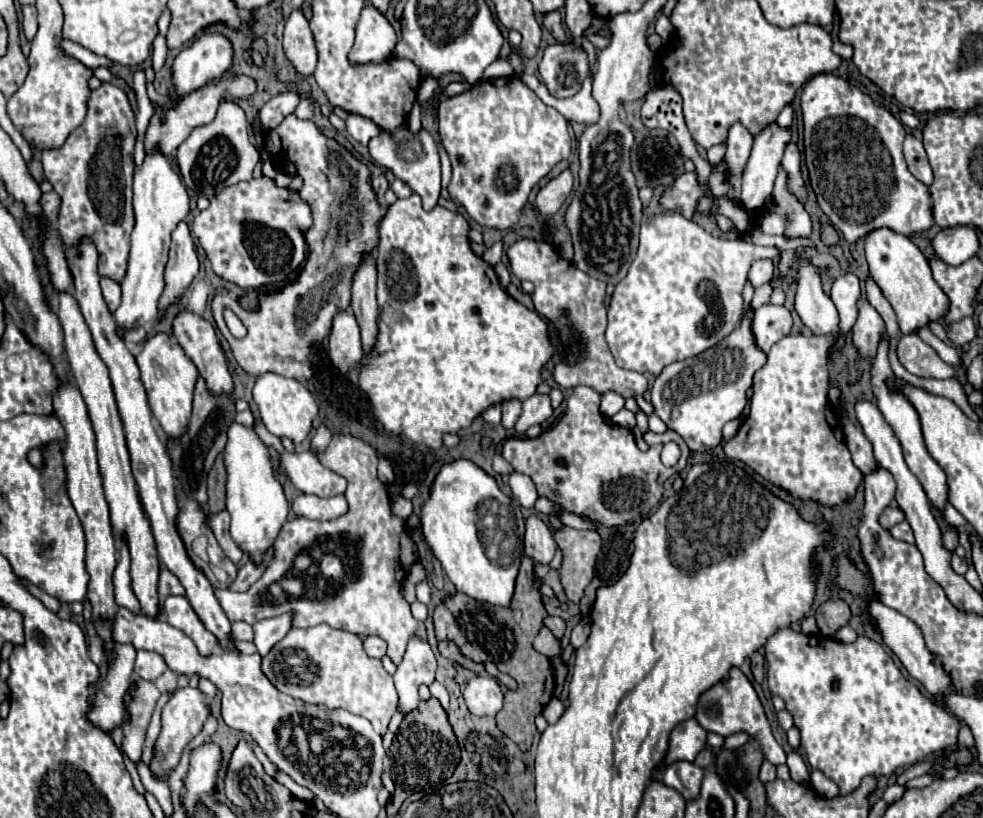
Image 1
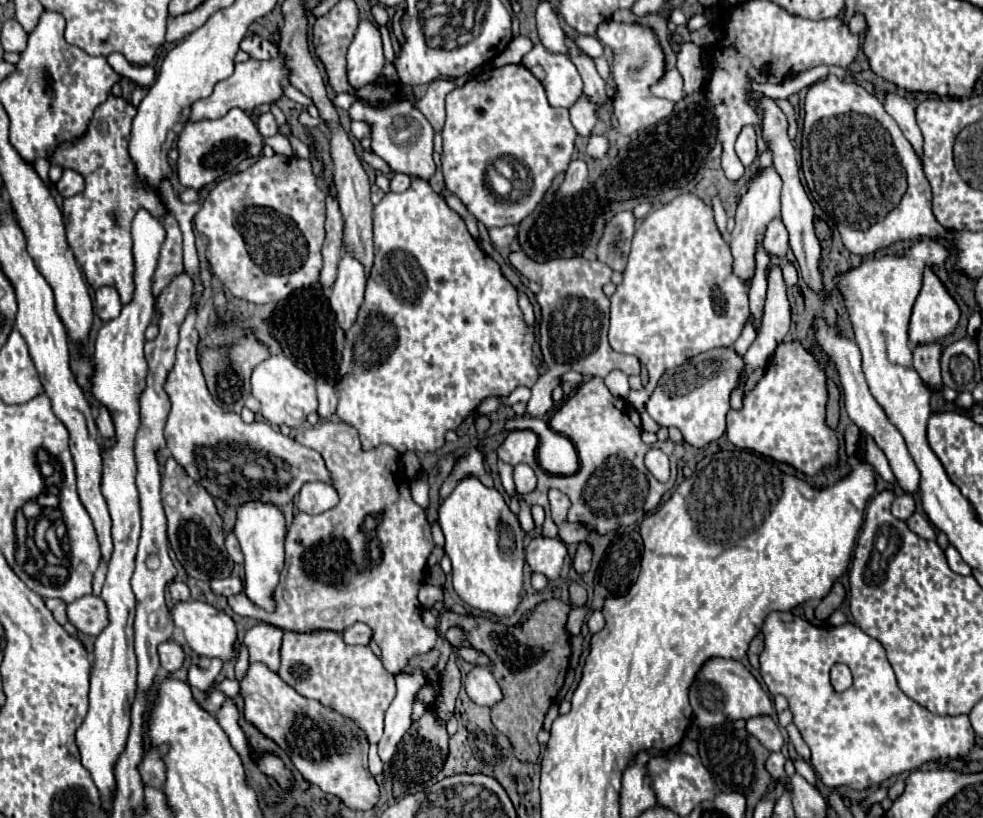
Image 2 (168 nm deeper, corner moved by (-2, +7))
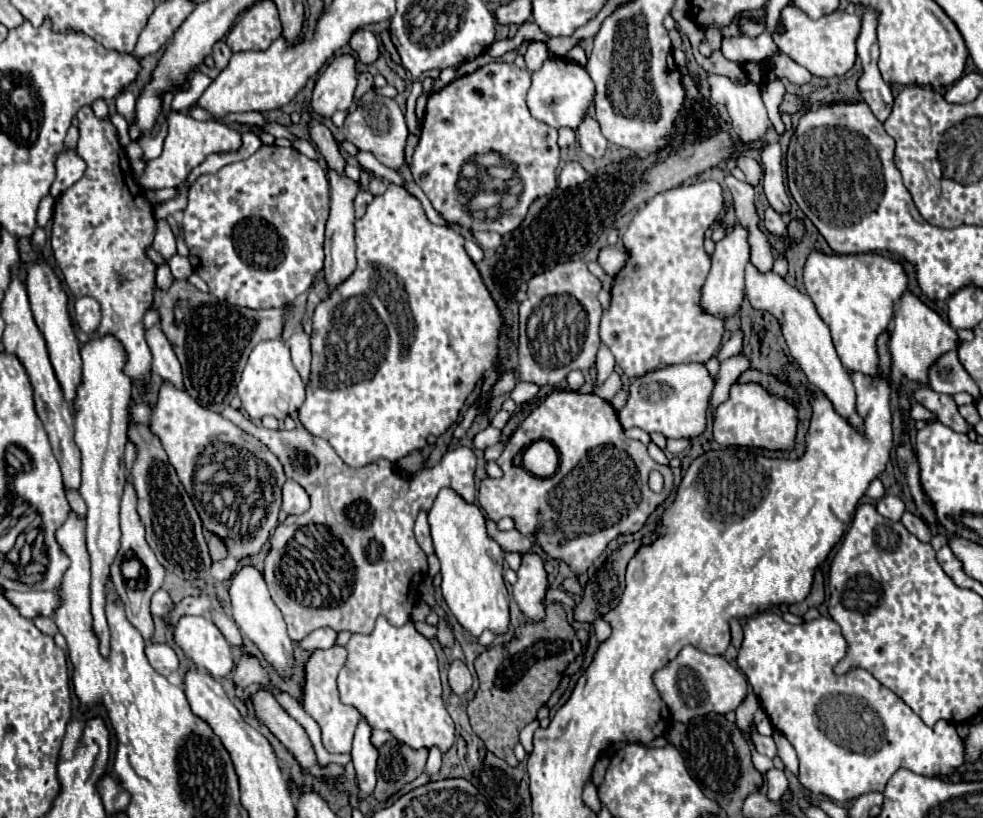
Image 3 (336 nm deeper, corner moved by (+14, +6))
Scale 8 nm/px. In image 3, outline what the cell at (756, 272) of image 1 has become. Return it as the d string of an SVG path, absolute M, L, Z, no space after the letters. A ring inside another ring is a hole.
M766 208L766 214L764 214L764 230L768 234L774 234L774 236L784 236L786 234L786 224L784 224L782 216L776 214L772 208Z

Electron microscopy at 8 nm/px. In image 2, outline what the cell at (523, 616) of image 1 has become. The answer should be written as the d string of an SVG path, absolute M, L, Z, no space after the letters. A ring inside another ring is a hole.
M548 599L534 607L532 617L524 625L504 627L494 619L480 617L480 627L476 617L462 617L454 611L446 611L440 617L440 633L446 633L450 627L460 627L468 637L470 645L482 651L492 663L492 675L502 689L502 701L492 705L492 723L500 733L512 741L512 749L520 761L536 763L540 745L536 741L538 731L542 729L544 715L552 701L556 699L564 681L558 681L558 675L566 673L570 661L570 635L566 633L566 619L570 613L570 603Z

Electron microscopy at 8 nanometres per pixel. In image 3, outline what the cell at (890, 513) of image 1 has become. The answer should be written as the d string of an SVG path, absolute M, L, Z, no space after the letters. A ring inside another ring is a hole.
M886 494L886 496L882 496L882 498L878 500L876 510L878 510L884 518L888 518L888 520L900 520L902 514L904 514L904 502L902 502L898 496Z

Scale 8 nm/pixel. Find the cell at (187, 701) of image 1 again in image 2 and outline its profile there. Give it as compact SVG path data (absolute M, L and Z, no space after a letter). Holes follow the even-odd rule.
M160 745L160 747L154 747L154 749L148 749L142 763L138 765L138 771L140 771L140 777L142 777L142 783L144 785L150 785L150 787L156 787L156 789L162 789L164 785L164 763L162 763L162 755L168 751L166 745Z

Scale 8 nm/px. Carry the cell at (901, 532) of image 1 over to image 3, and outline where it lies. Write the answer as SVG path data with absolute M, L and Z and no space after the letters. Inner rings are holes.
M904 512L904 516L902 516L900 522L902 522L902 524L906 526L906 530L912 532L920 542L930 542L930 538L932 538L930 528L928 528L928 524L926 524L920 516L916 516L916 514L912 514L912 512Z

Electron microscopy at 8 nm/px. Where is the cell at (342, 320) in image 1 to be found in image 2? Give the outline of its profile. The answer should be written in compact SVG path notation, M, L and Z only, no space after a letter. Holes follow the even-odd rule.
M348 251L342 253L338 263L338 277L330 289L330 305L342 329L350 329L356 321L358 307L364 301L366 269Z

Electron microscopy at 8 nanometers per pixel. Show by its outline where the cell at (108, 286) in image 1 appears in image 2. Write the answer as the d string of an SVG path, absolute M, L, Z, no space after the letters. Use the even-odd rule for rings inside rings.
M100 287L94 295L96 299L96 311L98 311L98 317L106 323L106 321L112 321L120 315L120 309L122 309L122 303L120 303L120 295L114 287Z

